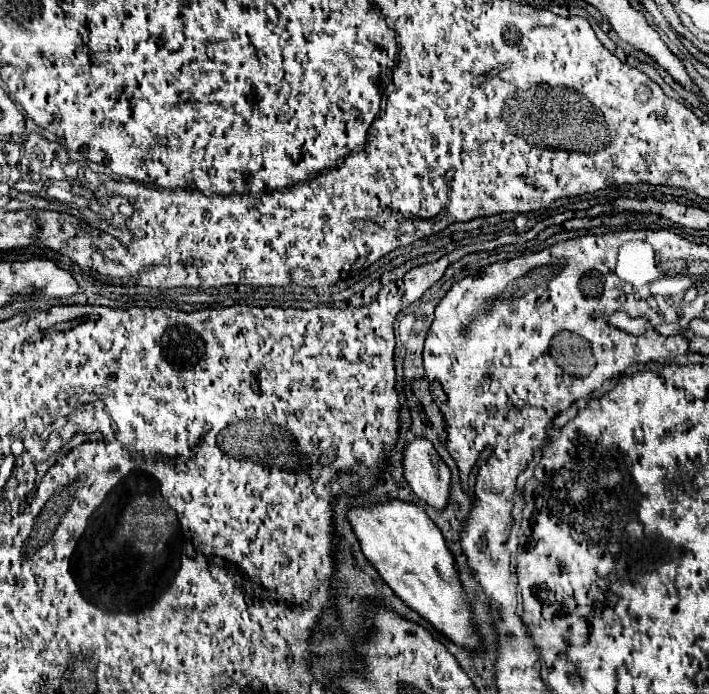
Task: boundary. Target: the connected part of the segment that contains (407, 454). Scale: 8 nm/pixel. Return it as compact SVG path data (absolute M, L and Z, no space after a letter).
M428 439L408 441L404 449L404 477L426 505L442 511L450 499L450 469Z

